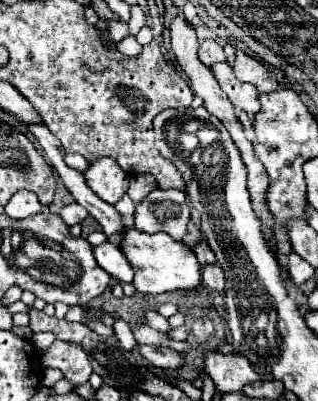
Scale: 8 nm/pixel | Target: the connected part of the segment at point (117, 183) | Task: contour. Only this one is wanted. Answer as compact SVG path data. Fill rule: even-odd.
M111 158L95 160L85 172L87 186L107 204L115 204L129 186L129 174L123 172Z

